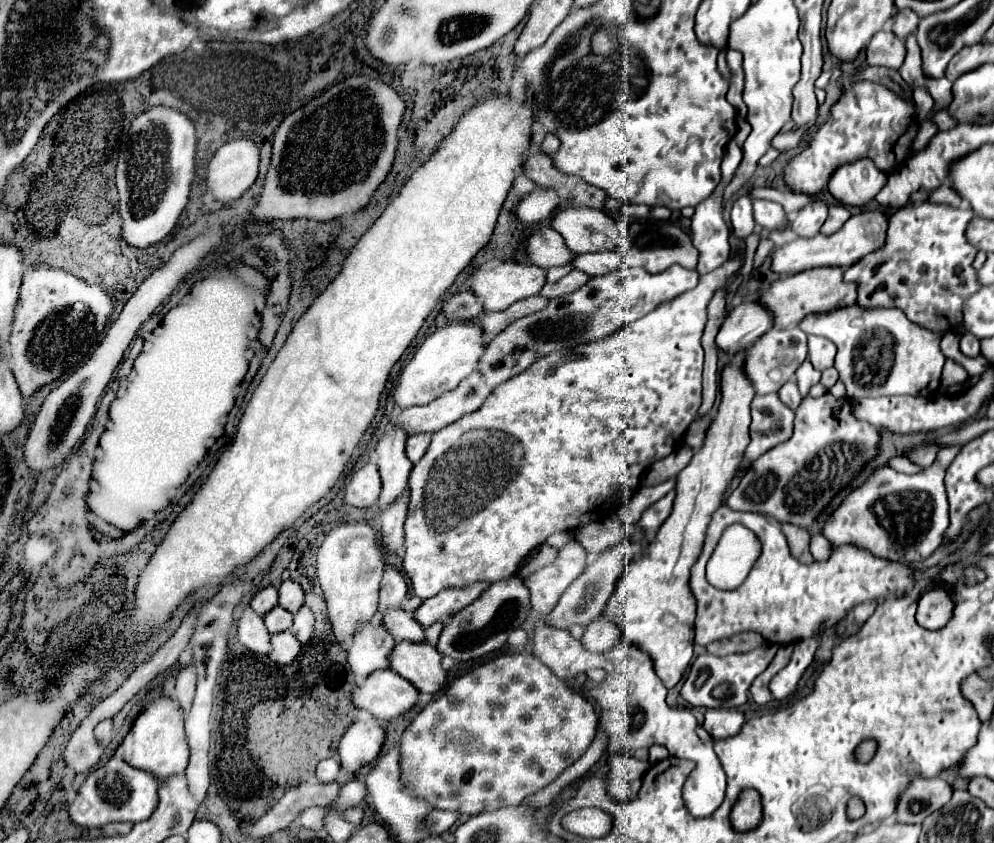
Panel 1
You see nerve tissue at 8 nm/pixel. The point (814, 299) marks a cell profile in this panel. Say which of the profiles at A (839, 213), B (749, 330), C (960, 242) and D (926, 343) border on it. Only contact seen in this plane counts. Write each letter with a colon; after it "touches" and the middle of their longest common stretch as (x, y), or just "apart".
A: apart
B: touches (765, 311)
C: touches (852, 283)
D: touches (826, 312)

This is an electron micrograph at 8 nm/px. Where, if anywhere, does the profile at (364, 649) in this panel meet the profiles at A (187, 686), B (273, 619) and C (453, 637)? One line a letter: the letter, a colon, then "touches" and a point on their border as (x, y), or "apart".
A: apart
B: apart
C: apart

